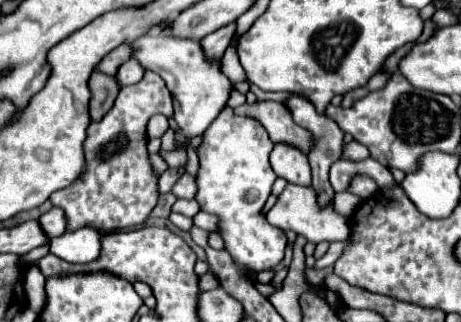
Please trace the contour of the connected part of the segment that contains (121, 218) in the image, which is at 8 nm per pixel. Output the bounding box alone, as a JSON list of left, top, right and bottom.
[51,71,173,233]

